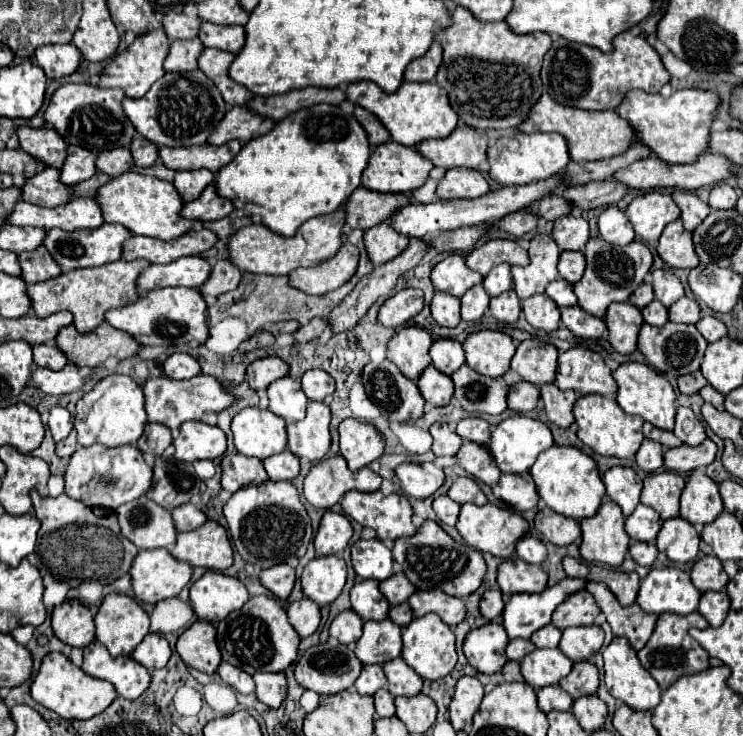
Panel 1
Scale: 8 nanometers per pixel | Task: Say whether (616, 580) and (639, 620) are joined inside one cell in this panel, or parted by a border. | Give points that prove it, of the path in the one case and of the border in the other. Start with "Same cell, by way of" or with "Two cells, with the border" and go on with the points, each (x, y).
Two cells, with the border (586, 581), (595, 581), (607, 585), (608, 589), (612, 591), (620, 602), (620, 605), (630, 606), (636, 602)

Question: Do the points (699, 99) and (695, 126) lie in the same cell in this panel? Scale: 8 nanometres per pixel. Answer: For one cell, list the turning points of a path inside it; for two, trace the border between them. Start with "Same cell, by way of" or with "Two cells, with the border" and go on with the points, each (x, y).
Same cell, by way of (691, 112)

